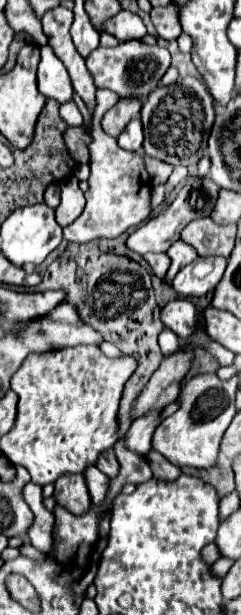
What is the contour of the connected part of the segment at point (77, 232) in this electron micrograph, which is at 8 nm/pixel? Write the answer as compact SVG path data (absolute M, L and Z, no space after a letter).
M97 88L97 106L93 113L91 126L91 142L89 142L89 190L85 192L87 206L83 214L63 228L63 238L67 242L91 242L101 238L117 238L125 230L139 226L151 212L149 208L149 190L151 180L145 170L143 154L127 152L117 146L117 140L107 136L101 128L101 119L105 112L112 108L118 101L114 92Z

